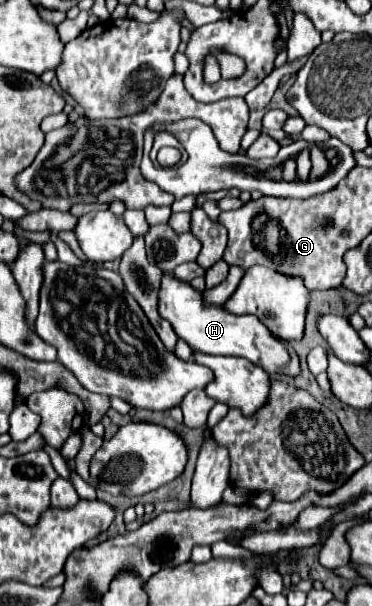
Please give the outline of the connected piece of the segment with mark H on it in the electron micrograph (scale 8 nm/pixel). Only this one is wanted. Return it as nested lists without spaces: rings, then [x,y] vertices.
[[[163,275],[163,285],[159,291],[159,315],[173,325],[177,337],[183,339],[191,351],[243,357],[265,369],[269,375],[297,377],[301,373],[301,363],[295,349],[281,337],[269,333],[255,315],[231,315],[223,307],[209,307],[203,303],[201,291],[195,291],[189,283],[177,281],[171,275]]]

